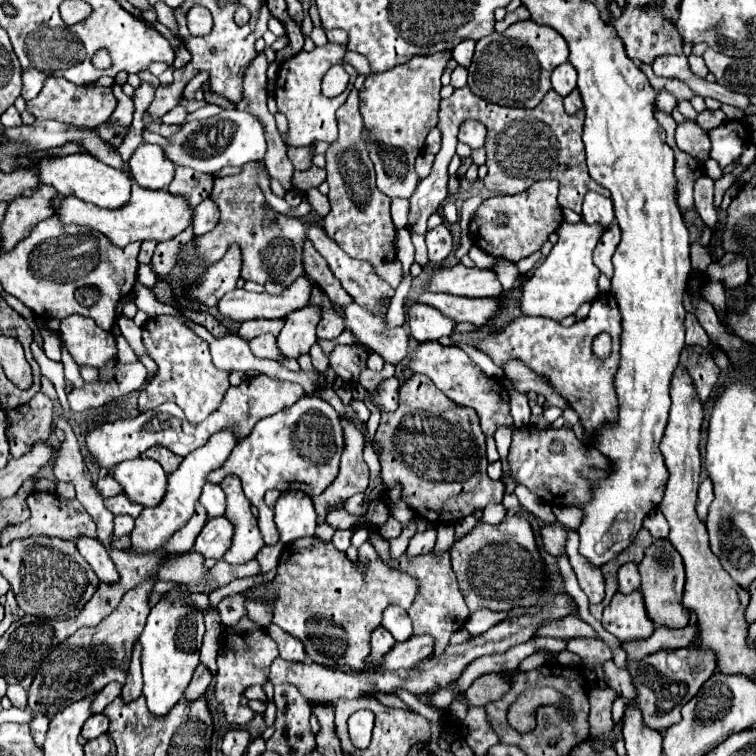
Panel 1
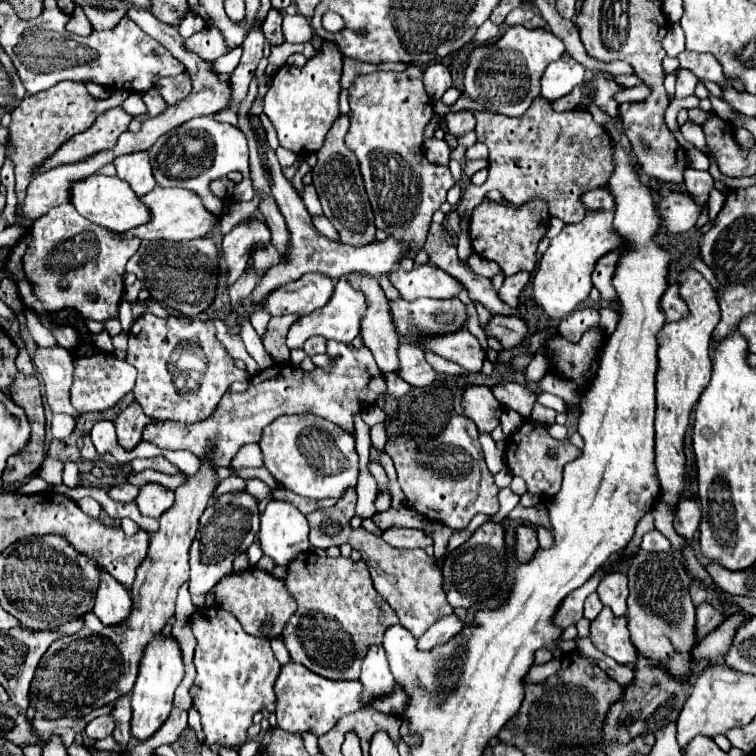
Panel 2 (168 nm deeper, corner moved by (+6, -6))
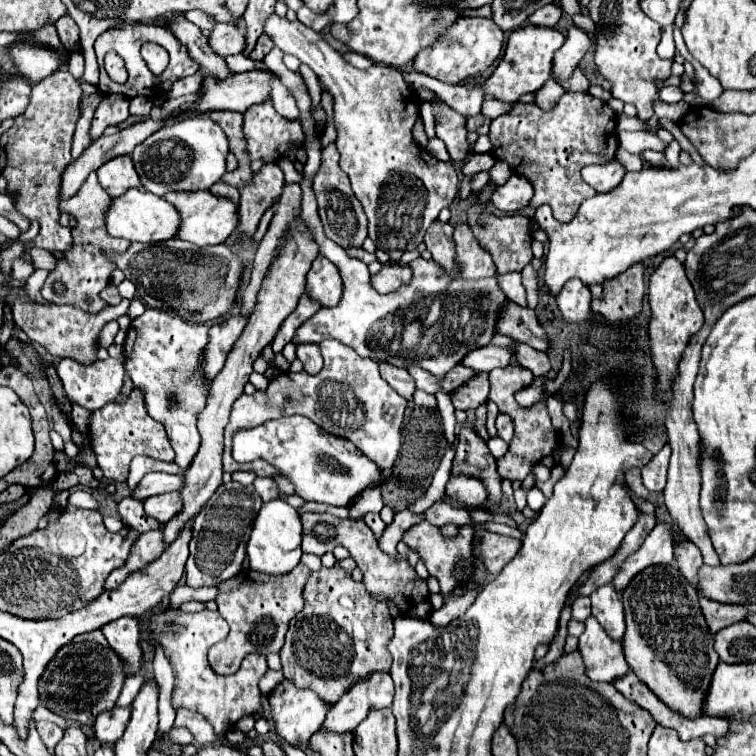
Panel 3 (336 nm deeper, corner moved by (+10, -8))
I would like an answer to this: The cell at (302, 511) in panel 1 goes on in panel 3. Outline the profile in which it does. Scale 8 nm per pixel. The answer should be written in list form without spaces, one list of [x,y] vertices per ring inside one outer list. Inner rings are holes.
[[[274,499],[262,505],[254,519],[254,527],[246,545],[246,555],[252,571],[266,575],[286,575],[290,573],[302,557],[302,523],[298,511],[284,499]]]

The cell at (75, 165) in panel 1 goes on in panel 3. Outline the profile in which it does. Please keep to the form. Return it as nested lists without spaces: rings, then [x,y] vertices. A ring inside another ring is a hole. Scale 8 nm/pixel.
[[[130,189],[126,195],[112,201],[110,211],[106,213],[106,227],[112,237],[122,237],[138,243],[162,243],[178,235],[180,215],[174,205],[166,203],[166,199],[148,191]]]

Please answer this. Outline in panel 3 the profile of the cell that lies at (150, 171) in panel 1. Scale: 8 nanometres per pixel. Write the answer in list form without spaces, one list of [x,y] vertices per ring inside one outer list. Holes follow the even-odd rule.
[[[130,155],[126,157],[114,157],[112,161],[104,163],[98,171],[98,181],[102,185],[102,189],[112,197],[116,199],[118,195],[124,195],[128,189],[136,187],[136,189],[144,189],[142,183],[140,183],[140,177],[134,169],[134,163],[130,159]]]

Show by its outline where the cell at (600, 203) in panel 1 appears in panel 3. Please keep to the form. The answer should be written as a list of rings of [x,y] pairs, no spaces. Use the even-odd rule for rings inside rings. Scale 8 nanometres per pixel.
[[[612,159],[606,165],[588,165],[582,169],[582,179],[594,187],[598,193],[612,191],[618,187],[618,183],[624,179],[626,169],[618,163],[618,159]]]

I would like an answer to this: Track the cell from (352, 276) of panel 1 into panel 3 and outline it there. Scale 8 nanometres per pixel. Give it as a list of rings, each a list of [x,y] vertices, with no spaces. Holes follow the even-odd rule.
[[[380,363],[380,373],[398,395],[402,395],[406,401],[412,401],[412,395],[416,391],[416,383],[414,383],[414,379],[410,379],[410,373],[406,369],[398,369],[394,365]]]

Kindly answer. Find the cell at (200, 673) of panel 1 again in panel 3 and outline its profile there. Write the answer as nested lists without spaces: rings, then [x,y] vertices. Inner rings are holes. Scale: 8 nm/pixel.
[[[170,729],[166,733],[166,737],[180,743],[180,745],[190,745],[194,741],[194,737],[192,737],[192,733],[188,729]]]

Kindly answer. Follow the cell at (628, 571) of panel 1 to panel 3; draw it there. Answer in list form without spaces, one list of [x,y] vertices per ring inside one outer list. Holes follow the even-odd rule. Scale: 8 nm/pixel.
[[[610,583],[602,585],[598,587],[598,591],[594,591],[594,595],[590,595],[590,601],[592,601],[592,617],[598,619],[598,623],[614,641],[622,641],[624,607],[618,591],[610,587]]]

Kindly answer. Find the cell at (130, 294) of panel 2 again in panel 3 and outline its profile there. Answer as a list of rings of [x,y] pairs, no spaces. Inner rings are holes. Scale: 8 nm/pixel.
[[[18,297],[12,305],[12,319],[14,323],[28,335],[30,341],[36,345],[42,345],[50,355],[58,359],[74,359],[78,363],[90,365],[96,359],[96,337],[104,323],[117,320],[122,313],[128,313],[128,299],[122,299],[122,303],[116,306],[107,306],[98,313],[88,313],[78,307],[68,305],[42,305],[34,303],[28,297]]]

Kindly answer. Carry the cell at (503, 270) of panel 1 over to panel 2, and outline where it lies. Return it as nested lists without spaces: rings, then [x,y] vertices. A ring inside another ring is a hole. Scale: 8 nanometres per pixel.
[[[516,273],[516,275],[510,275],[504,279],[500,291],[498,291],[498,297],[500,301],[504,301],[506,305],[510,305],[512,309],[518,307],[518,297],[520,297],[520,291],[524,289],[524,285],[528,283],[530,279],[530,273]]]

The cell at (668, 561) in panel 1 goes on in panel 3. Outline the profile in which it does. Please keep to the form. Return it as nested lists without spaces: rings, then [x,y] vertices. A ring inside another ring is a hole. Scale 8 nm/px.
[[[654,565],[644,569],[630,581],[630,585],[622,593],[622,603],[626,611],[626,633],[622,649],[630,669],[672,711],[686,719],[702,717],[702,699],[706,699],[706,691],[710,689],[710,679],[720,657],[714,651],[714,637],[706,627],[706,619],[700,611],[696,587],[690,585],[676,567]]]

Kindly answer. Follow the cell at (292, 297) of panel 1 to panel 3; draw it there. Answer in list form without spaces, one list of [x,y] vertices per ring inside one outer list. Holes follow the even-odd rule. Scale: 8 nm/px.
[[[318,255],[308,271],[306,289],[312,299],[320,301],[322,307],[334,307],[342,299],[342,279],[338,267],[330,263],[324,255]]]

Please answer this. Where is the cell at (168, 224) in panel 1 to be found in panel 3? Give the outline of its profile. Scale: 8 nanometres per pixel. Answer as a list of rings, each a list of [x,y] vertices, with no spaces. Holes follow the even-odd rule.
[[[208,189],[206,191],[174,191],[174,193],[166,193],[164,199],[170,201],[182,217],[178,239],[190,241],[198,247],[224,243],[238,225],[238,203],[234,203],[230,197],[212,195]]]

